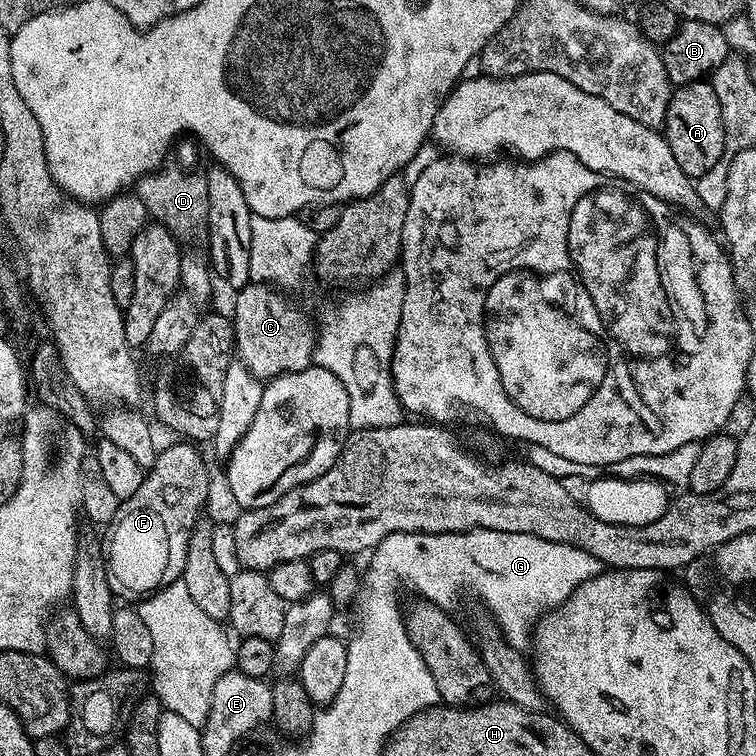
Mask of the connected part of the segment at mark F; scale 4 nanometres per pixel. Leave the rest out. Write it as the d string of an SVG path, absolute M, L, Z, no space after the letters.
M177 442L157 452L156 461L147 469L142 486L138 486L138 490L134 490L130 499L123 501L116 511L116 519L107 529L108 540L106 536L104 544L104 565L113 593L129 592L135 598L144 598L183 577L188 539L207 502L210 464L196 448L199 447L192 442Z

